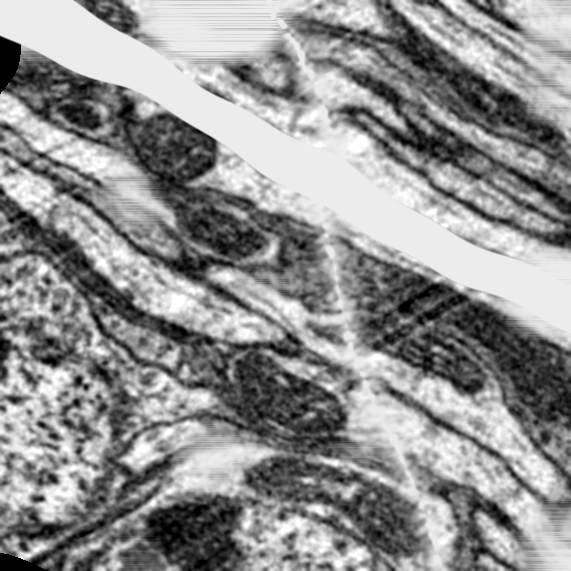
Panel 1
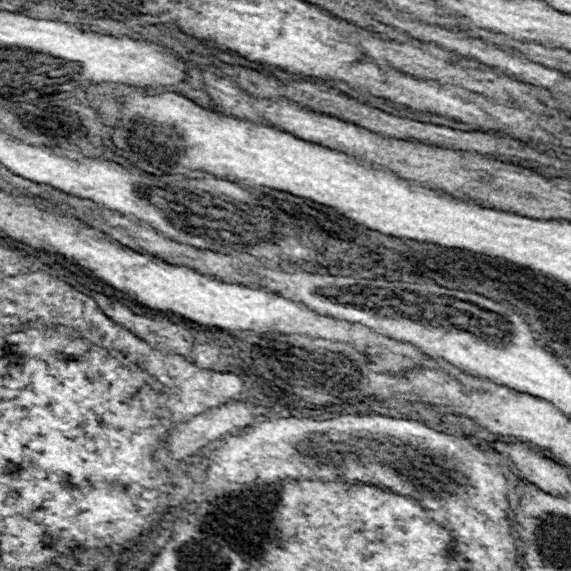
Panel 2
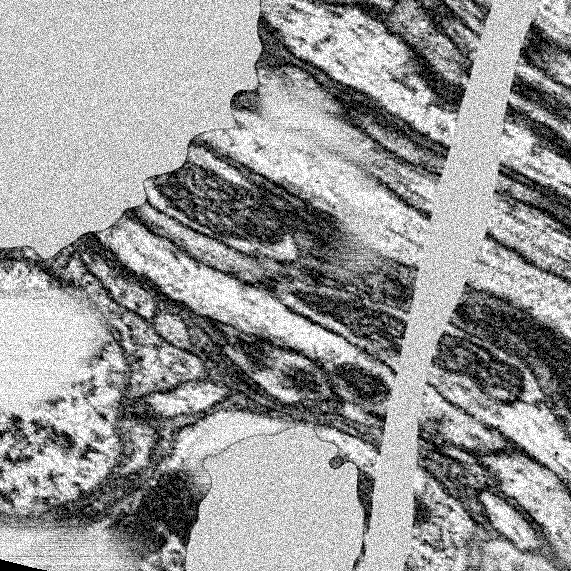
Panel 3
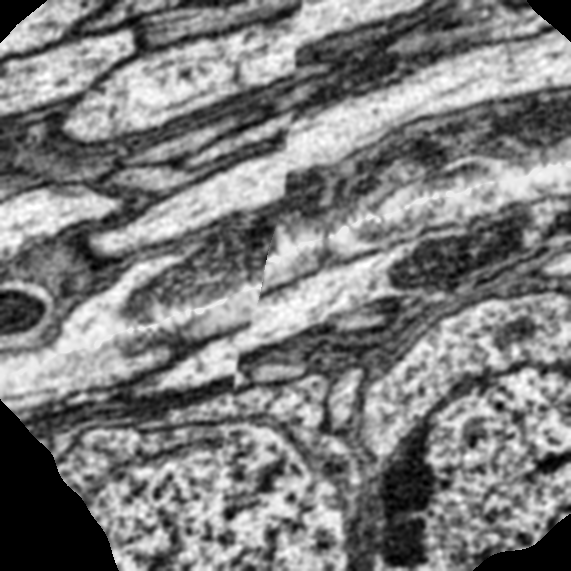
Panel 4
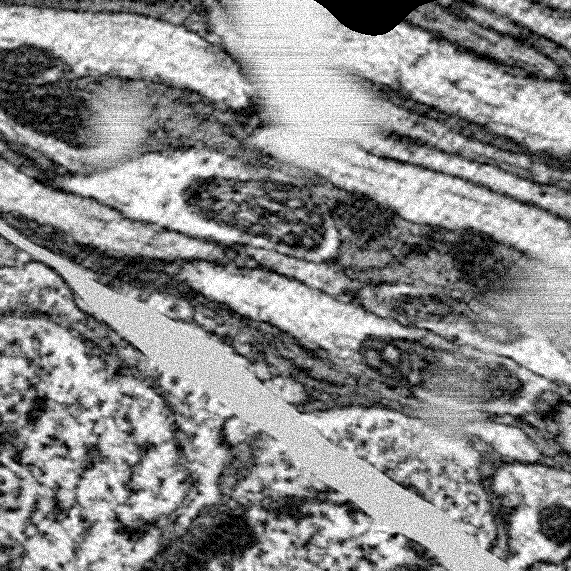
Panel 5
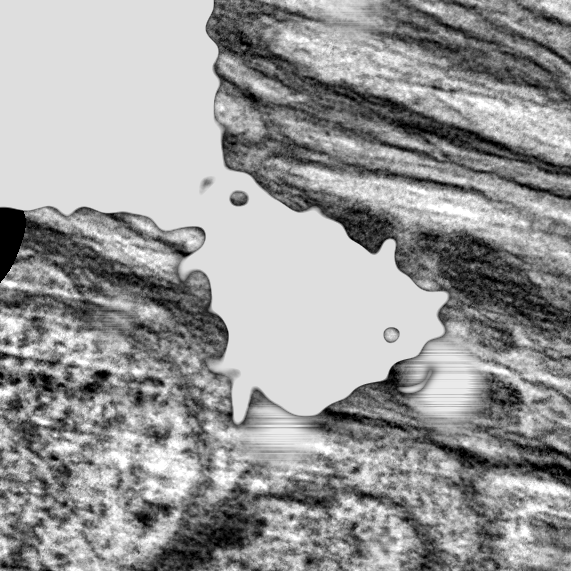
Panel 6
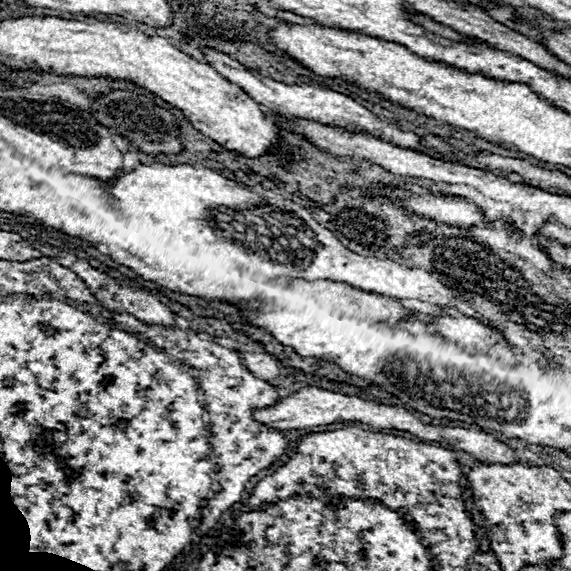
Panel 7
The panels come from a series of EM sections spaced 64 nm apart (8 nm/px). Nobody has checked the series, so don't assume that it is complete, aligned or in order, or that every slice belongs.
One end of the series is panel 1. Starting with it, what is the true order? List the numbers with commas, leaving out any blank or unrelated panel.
1, 2, 3, 4, 5, 6, 7

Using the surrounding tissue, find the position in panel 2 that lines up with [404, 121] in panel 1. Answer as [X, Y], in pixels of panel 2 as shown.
[369, 140]

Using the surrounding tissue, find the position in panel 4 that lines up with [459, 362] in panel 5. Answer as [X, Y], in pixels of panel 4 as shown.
[478, 232]

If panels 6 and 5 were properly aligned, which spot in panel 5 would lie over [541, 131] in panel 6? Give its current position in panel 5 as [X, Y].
[545, 124]

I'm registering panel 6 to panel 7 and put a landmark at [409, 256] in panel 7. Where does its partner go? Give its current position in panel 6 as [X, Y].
[416, 259]

